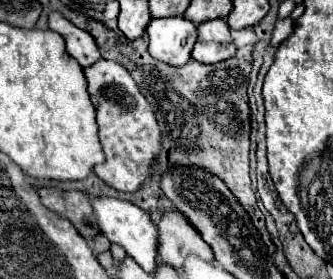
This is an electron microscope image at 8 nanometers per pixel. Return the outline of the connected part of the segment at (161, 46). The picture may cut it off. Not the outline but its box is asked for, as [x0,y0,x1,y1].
[147,17,197,65]

